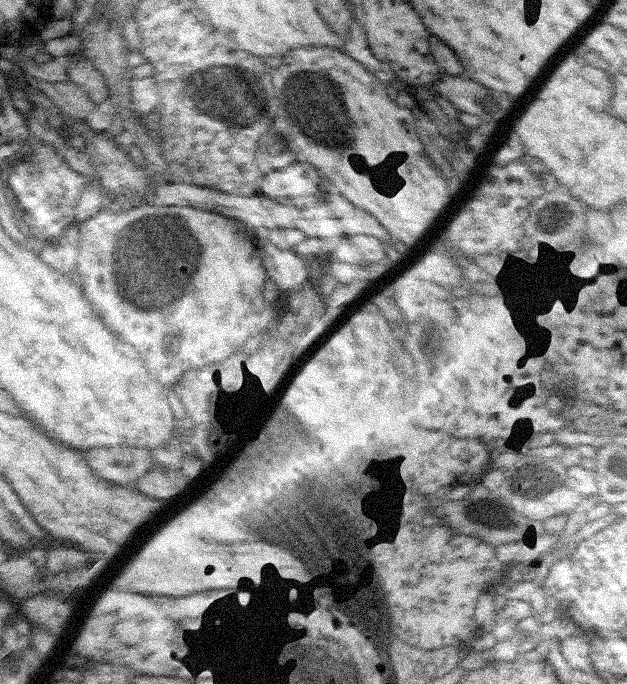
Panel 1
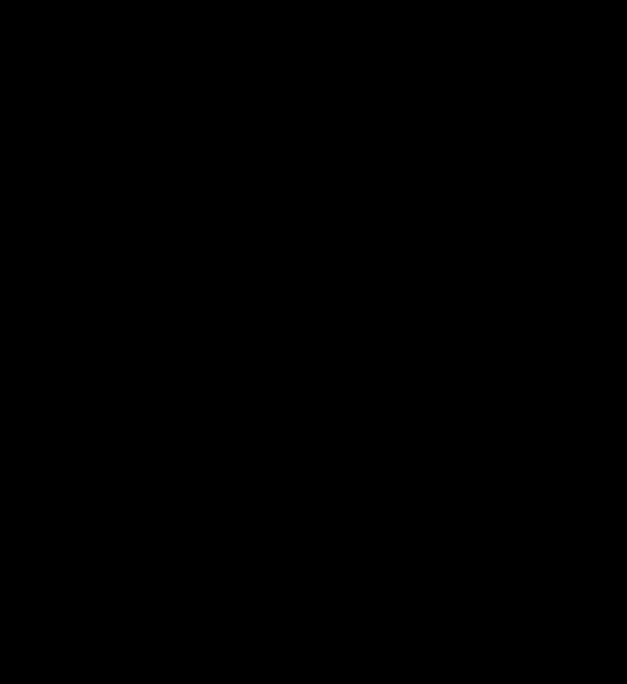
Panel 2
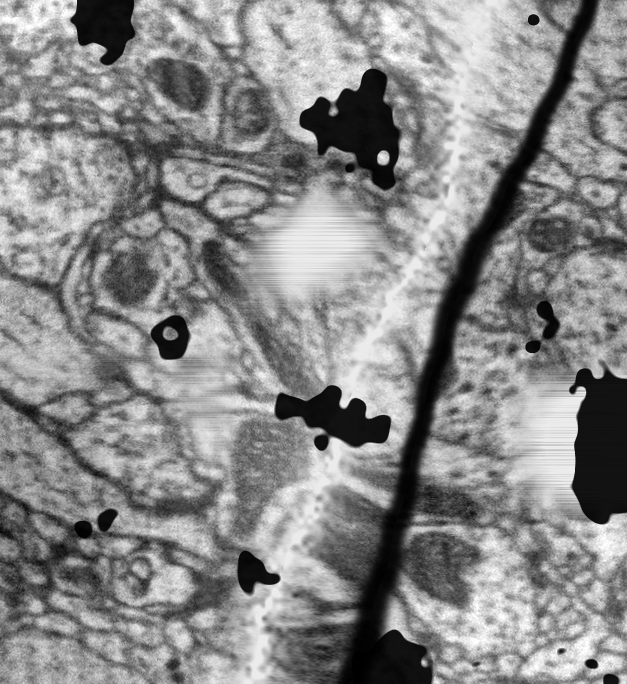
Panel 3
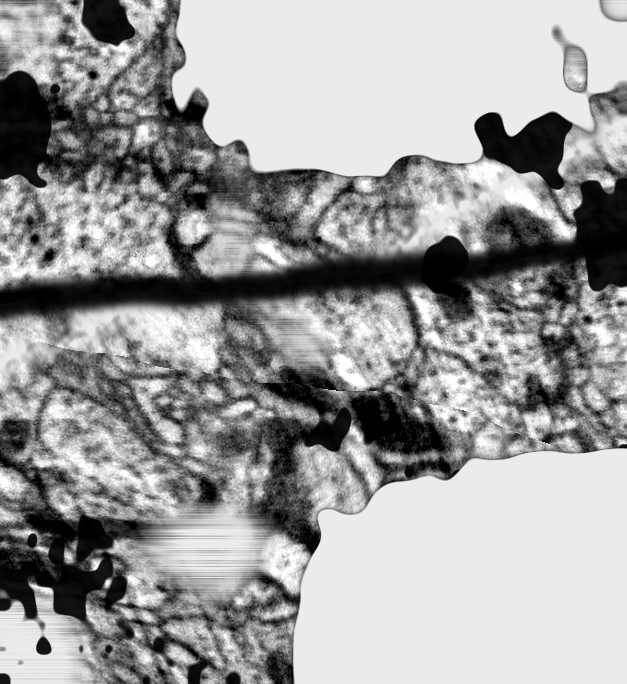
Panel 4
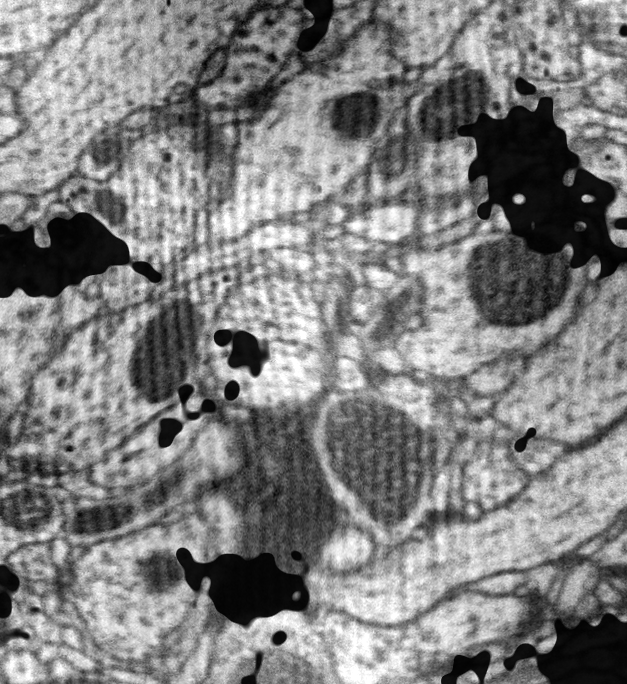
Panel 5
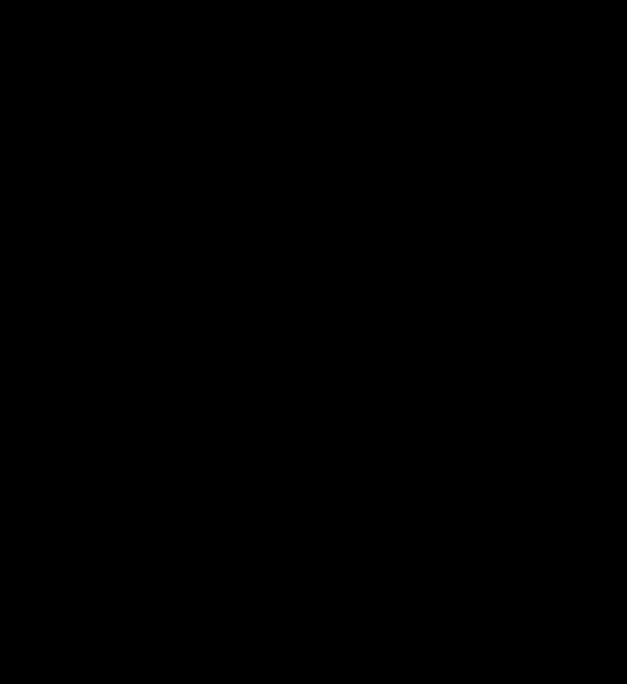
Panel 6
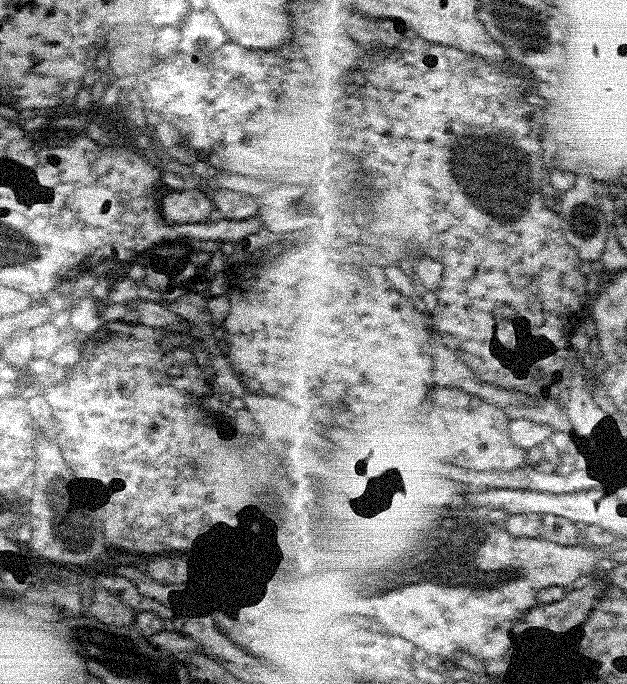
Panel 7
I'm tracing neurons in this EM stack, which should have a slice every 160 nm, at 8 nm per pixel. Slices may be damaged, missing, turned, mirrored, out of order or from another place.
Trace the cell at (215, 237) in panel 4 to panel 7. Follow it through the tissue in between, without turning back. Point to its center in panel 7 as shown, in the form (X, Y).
(192, 206)

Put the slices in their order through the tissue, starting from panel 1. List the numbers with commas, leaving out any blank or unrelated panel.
1, 5, 3, 4, 7

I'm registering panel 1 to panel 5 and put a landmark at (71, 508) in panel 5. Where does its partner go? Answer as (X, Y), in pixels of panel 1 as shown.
(498, 488)

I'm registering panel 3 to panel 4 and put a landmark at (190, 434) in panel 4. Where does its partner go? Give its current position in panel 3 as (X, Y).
(240, 436)

